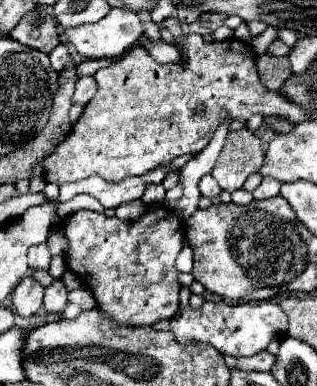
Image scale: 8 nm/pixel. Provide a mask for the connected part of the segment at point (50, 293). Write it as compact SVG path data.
M56 279L44 291L44 309L48 313L62 313L62 309L66 307L66 293L68 293L68 289L64 287L64 283L60 279Z

